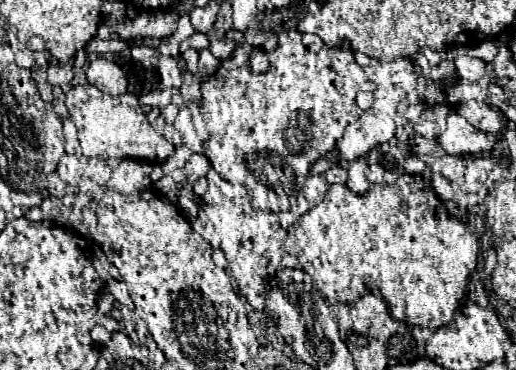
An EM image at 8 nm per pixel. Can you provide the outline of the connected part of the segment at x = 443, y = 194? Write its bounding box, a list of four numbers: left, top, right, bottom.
[431,179,454,201]

